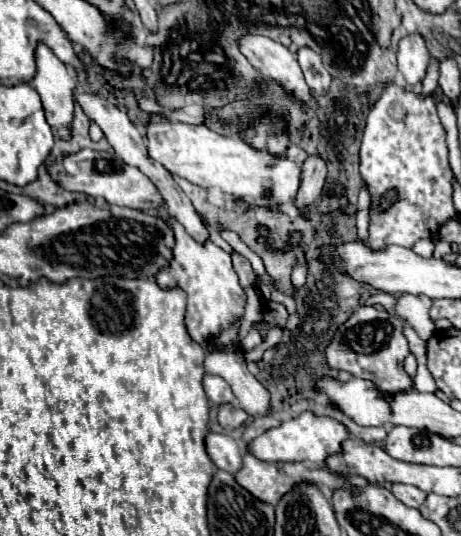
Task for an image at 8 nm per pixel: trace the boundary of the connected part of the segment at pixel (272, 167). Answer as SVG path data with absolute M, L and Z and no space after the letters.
M165 118L149 122L145 126L145 138L149 144L149 156L153 160L163 164L171 174L181 176L201 188L217 186L227 194L259 204L291 204L295 200L299 166L289 158L275 158L267 152L257 152L241 138L221 136L209 130L205 124L191 126Z

